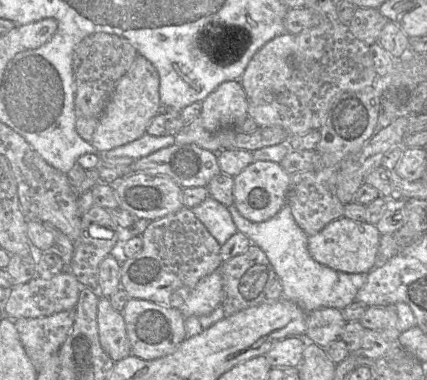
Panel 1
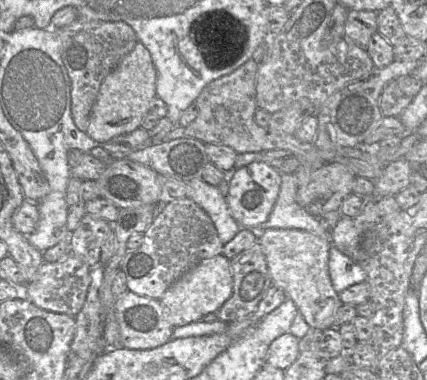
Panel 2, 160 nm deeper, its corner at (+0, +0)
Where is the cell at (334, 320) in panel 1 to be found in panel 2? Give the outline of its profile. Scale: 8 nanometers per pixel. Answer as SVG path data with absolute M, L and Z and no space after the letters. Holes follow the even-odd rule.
M294 228L250 229L257 236L266 256L273 285L284 291L295 303L311 329L334 327L339 307L343 304L332 286L329 275L331 241Z

